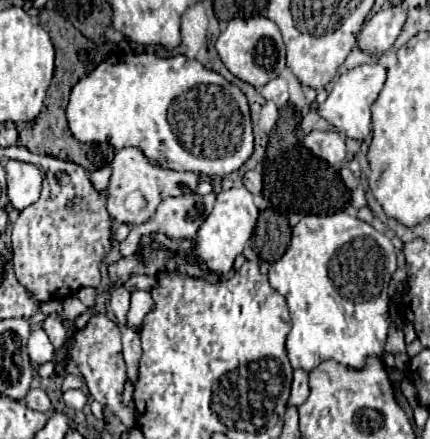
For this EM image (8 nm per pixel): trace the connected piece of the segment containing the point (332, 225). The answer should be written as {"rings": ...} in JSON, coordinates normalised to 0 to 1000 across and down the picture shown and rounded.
{"rings":[[[800,478],[781,483],[772,492],[726,492],[726,487],[707,492],[679,519],[679,547],[674,547],[670,569],[660,574],[660,583],[628,606],[628,651],[665,679],[665,692],[670,692],[670,706],[674,706],[674,724],[679,724],[679,752],[674,752],[670,774],[665,774],[665,797],[670,797],[670,815],[679,825],[679,838],[702,838],[702,843],[721,847],[721,843],[730,843],[730,825],[749,825],[749,820],[763,820],[763,815],[772,815],[781,825],[795,825],[805,834],[819,834],[819,838],[842,838],[851,829],[856,811],[888,811],[893,779],[898,779],[898,765],[902,765],[902,743],[907,743],[902,642],[907,642],[916,620],[921,620],[921,574],[916,574],[912,551],[902,547],[902,538],[893,538],[879,524],[870,524],[847,501],[819,492],[819,487],[800,483]]]}

